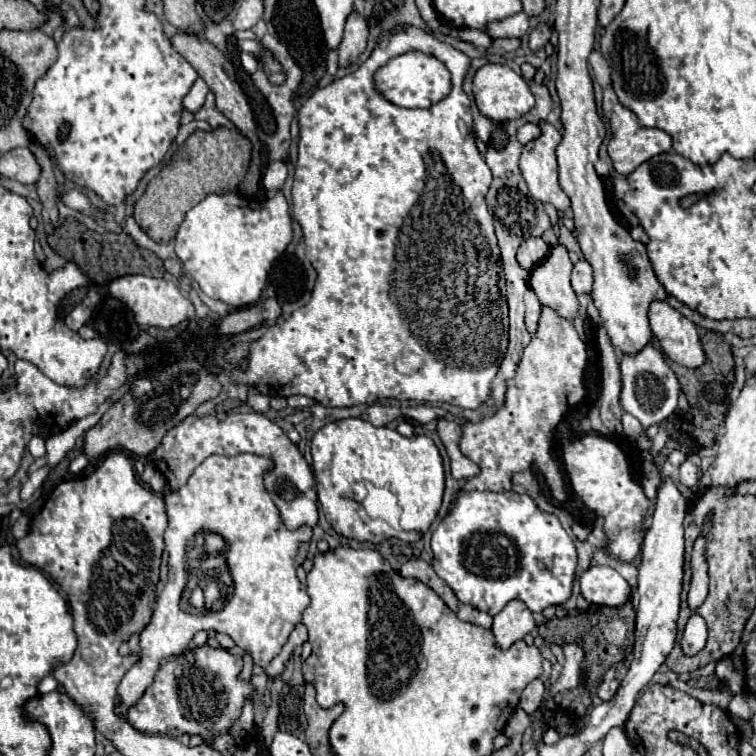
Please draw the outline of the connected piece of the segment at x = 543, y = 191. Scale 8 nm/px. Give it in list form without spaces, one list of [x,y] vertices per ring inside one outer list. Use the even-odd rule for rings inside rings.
[[[548,123],[540,125],[542,135],[524,145],[520,157],[520,173],[528,185],[528,191],[542,203],[550,203],[556,211],[566,211],[570,201],[558,185],[558,161],[556,147],[562,135]]]

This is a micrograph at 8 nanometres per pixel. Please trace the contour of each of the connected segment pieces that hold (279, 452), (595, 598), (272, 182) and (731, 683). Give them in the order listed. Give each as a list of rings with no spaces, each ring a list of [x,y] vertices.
[[[232,413],[224,421],[218,421],[214,415],[186,417],[180,425],[176,425],[160,447],[154,451],[154,463],[160,473],[166,477],[170,491],[186,485],[192,471],[212,453],[220,455],[238,455],[238,453],[254,453],[268,455],[274,459],[274,471],[264,477],[266,489],[280,509],[282,521],[288,529],[298,529],[300,525],[316,527],[318,523],[318,507],[316,507],[316,477],[312,467],[300,455],[298,447],[288,439],[288,435],[262,413]]]
[[[590,567],[580,575],[580,593],[588,603],[620,607],[632,595],[630,585],[612,567]]]
[[[272,161],[266,169],[266,173],[264,173],[262,187],[264,189],[282,189],[282,185],[286,181],[286,175],[288,175],[286,163],[284,161]]]
[[[720,659],[716,665],[716,677],[728,687],[730,695],[736,695],[744,689],[744,671],[736,669],[732,659]]]

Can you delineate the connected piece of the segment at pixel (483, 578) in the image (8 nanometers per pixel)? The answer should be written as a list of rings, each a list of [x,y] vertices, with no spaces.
[[[458,491],[454,495],[452,509],[432,535],[432,551],[434,571],[450,585],[458,601],[468,603],[488,615],[500,613],[512,599],[520,599],[532,613],[540,613],[550,605],[562,605],[572,593],[576,569],[574,541],[562,529],[558,517],[540,511],[528,495],[518,495],[514,491]]]

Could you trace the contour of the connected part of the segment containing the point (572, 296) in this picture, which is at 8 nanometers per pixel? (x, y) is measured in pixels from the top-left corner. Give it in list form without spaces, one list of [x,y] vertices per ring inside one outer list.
[[[564,245],[552,247],[550,255],[532,269],[530,287],[534,289],[538,301],[554,309],[564,319],[576,319],[578,297],[570,285],[572,263]]]

